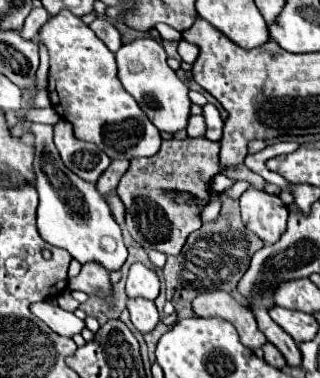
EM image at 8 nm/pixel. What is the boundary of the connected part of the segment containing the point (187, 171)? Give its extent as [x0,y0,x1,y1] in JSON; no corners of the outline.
[116,137,220,255]

